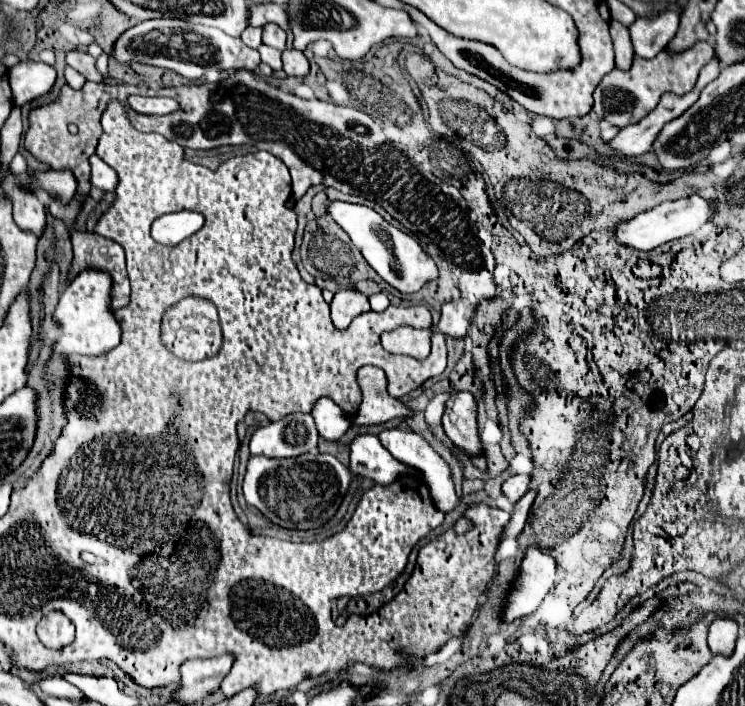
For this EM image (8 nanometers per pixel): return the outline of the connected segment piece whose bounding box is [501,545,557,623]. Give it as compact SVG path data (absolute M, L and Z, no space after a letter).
M531 545L519 565L513 585L507 591L507 603L501 613L501 621L509 623L533 613L541 605L543 597L553 589L555 577L555 559L539 547Z

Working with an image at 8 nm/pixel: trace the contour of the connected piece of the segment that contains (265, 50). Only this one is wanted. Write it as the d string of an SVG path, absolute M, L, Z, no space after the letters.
M261 45L259 53L261 53L261 61L267 63L271 69L275 69L275 71L281 69L281 51L267 47L267 45Z

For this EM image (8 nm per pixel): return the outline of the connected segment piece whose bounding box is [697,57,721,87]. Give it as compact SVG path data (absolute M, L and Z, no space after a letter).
M713 57L703 69L701 69L701 73L699 73L699 79L697 79L697 83L703 87L703 85L707 85L709 81L713 81L713 79L717 79L719 74L721 73L721 65L719 65L719 59L717 57Z

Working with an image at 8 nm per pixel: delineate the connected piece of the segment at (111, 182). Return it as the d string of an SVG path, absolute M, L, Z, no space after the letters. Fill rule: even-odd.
M95 155L89 157L89 163L91 163L91 185L95 185L95 187L99 187L103 191L113 191L115 189L115 183L117 183L117 177L109 169L109 165L103 163Z

